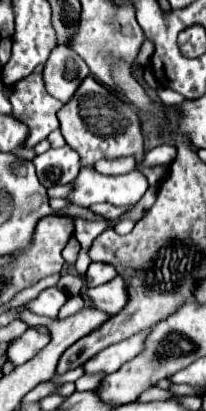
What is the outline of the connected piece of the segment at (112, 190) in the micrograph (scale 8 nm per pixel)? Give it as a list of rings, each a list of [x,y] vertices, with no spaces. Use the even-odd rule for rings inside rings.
[[[82,168],[74,180],[74,190],[66,200],[76,206],[92,206],[96,202],[108,202],[114,206],[136,204],[148,190],[148,180],[142,172],[134,170],[122,176],[104,176],[94,168]]]

